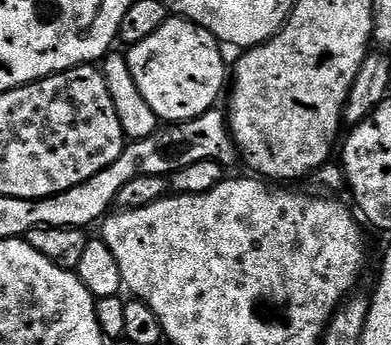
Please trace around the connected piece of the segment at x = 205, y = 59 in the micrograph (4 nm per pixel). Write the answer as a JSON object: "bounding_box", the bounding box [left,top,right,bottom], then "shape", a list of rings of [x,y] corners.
{"bounding_box":[125,16,227,124],"shape":[[[169,16],[147,40],[128,47],[125,59],[139,92],[143,92],[143,100],[151,104],[151,112],[162,123],[176,124],[195,120],[218,105],[217,97],[227,86],[227,66],[225,70],[221,50],[222,43],[207,28],[186,18]]]}

